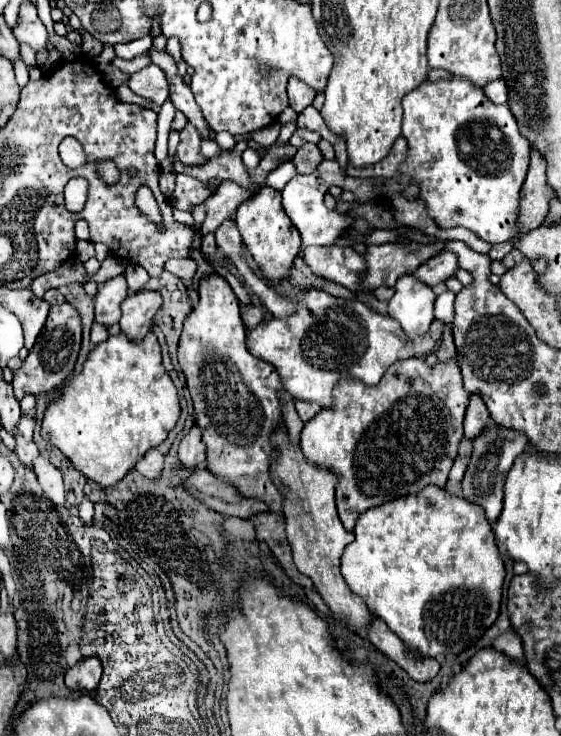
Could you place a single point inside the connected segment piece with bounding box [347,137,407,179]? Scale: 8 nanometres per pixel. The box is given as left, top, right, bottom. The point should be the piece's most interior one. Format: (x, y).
(387, 168)

